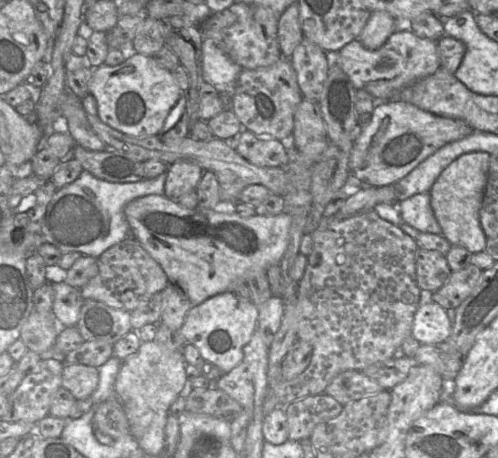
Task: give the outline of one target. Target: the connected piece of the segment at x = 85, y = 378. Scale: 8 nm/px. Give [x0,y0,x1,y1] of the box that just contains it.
[62,364,99,399]

